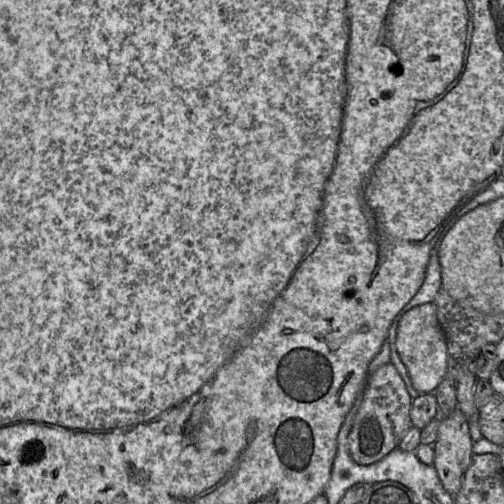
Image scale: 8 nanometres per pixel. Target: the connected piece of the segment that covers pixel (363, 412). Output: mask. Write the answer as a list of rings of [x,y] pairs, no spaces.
[[[392,363],[371,372],[366,385],[345,420],[351,421],[347,442],[349,455],[359,465],[376,463],[397,449],[412,428],[410,419],[412,398]]]

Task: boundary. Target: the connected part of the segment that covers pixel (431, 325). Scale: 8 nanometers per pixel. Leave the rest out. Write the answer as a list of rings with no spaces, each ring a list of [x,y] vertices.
[[[433,302],[415,306],[405,312],[398,323],[396,349],[418,395],[433,394],[447,374],[448,353],[444,332]]]

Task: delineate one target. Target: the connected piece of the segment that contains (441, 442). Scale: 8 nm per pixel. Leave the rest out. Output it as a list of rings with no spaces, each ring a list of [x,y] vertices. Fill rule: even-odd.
[[[456,409],[452,415],[440,421],[437,439],[433,444],[433,466],[443,488],[453,497],[459,492],[463,476],[471,464],[472,445],[473,440],[469,431],[469,424],[461,410]]]

